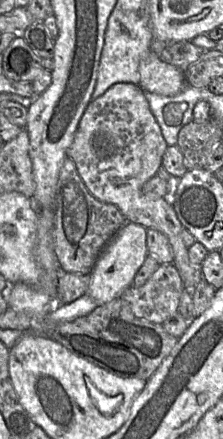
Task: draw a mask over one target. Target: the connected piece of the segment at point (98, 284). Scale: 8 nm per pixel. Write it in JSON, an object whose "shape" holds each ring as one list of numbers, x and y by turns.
{"shape":[[126,222,104,248,90,273,90,285,87,290,87,294,98,305,119,298,123,291,132,285,137,271,148,256,146,237,146,227]]}

